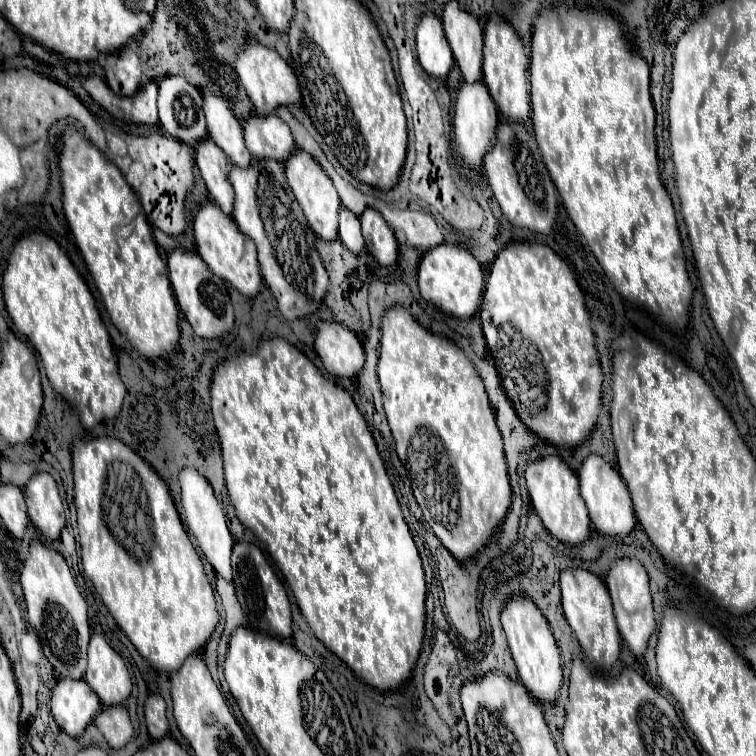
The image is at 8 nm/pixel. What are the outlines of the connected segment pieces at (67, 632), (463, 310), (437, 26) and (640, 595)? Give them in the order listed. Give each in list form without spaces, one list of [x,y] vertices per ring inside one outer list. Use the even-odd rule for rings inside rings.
[[[34,539],[28,547],[28,559],[24,561],[20,583],[24,589],[28,623],[36,631],[44,655],[60,677],[82,679],[86,671],[86,649],[90,641],[88,605],[76,587],[72,569],[68,567],[64,555]]]
[[[440,243],[422,255],[420,269],[418,269],[418,287],[426,301],[436,303],[442,311],[452,313],[454,317],[468,319],[480,307],[482,289],[484,289],[484,273],[480,263],[470,251],[452,243]]]
[[[428,13],[416,23],[416,55],[422,69],[432,77],[446,77],[454,65],[454,55],[446,43],[442,21]]]
[[[636,557],[616,559],[606,575],[606,585],[612,595],[614,615],[616,615],[616,623],[618,623],[622,639],[628,643],[628,647],[632,649],[634,655],[644,655],[648,639],[656,627],[652,597],[650,597],[650,587],[648,587],[648,573],[646,573],[644,565]]]

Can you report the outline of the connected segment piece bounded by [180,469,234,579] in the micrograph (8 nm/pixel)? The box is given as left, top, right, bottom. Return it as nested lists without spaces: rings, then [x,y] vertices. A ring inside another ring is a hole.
[[[182,469],[180,471],[180,487],[182,487],[182,507],[184,507],[184,519],[198,541],[200,549],[204,551],[206,559],[212,563],[218,575],[224,579],[232,579],[232,567],[230,567],[230,555],[234,547],[234,539],[230,535],[230,529],[226,525],[226,517],[222,511],[222,503],[218,503],[216,493],[212,485],[196,471],[196,469]]]

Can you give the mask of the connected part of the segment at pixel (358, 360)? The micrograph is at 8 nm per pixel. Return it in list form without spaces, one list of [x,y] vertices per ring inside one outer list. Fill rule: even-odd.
[[[322,321],[316,325],[316,343],[326,371],[340,377],[356,377],[364,367],[364,349],[352,329],[336,321]]]

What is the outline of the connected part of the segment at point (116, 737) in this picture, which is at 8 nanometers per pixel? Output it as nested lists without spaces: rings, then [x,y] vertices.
[[[104,707],[102,711],[98,711],[94,725],[102,731],[112,749],[124,747],[134,735],[132,721],[124,707]]]

